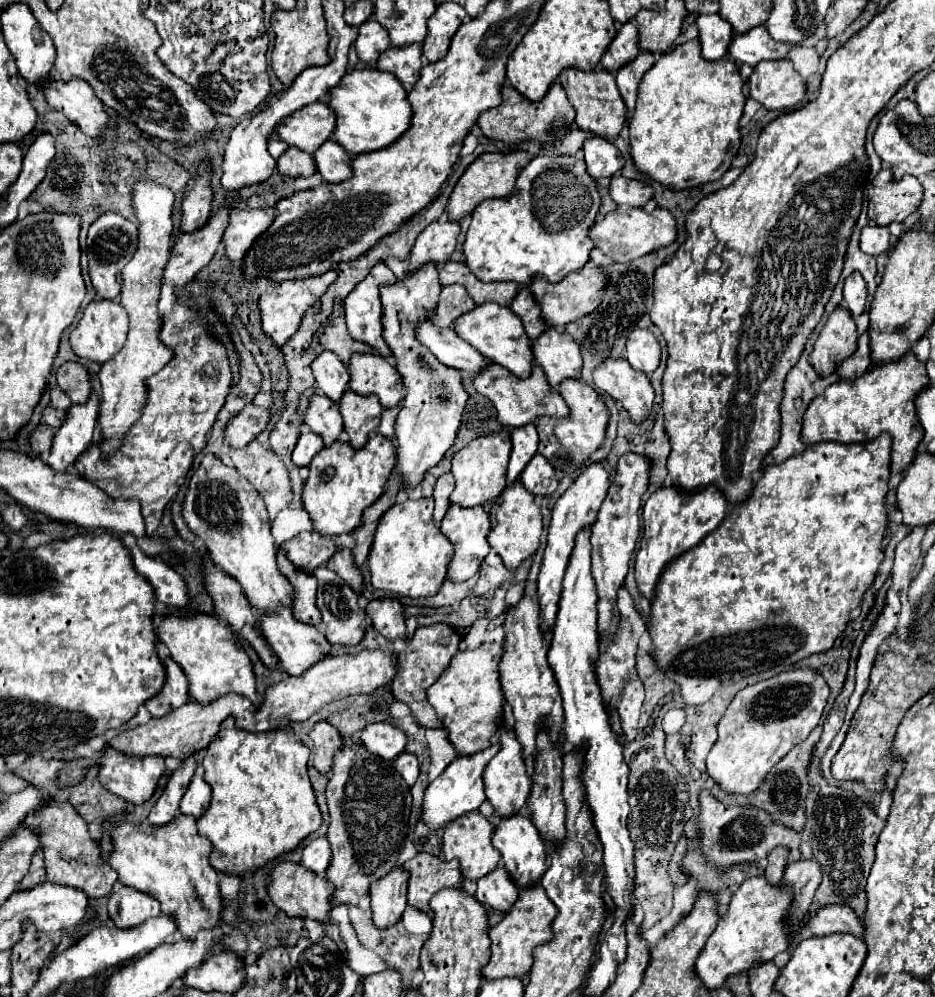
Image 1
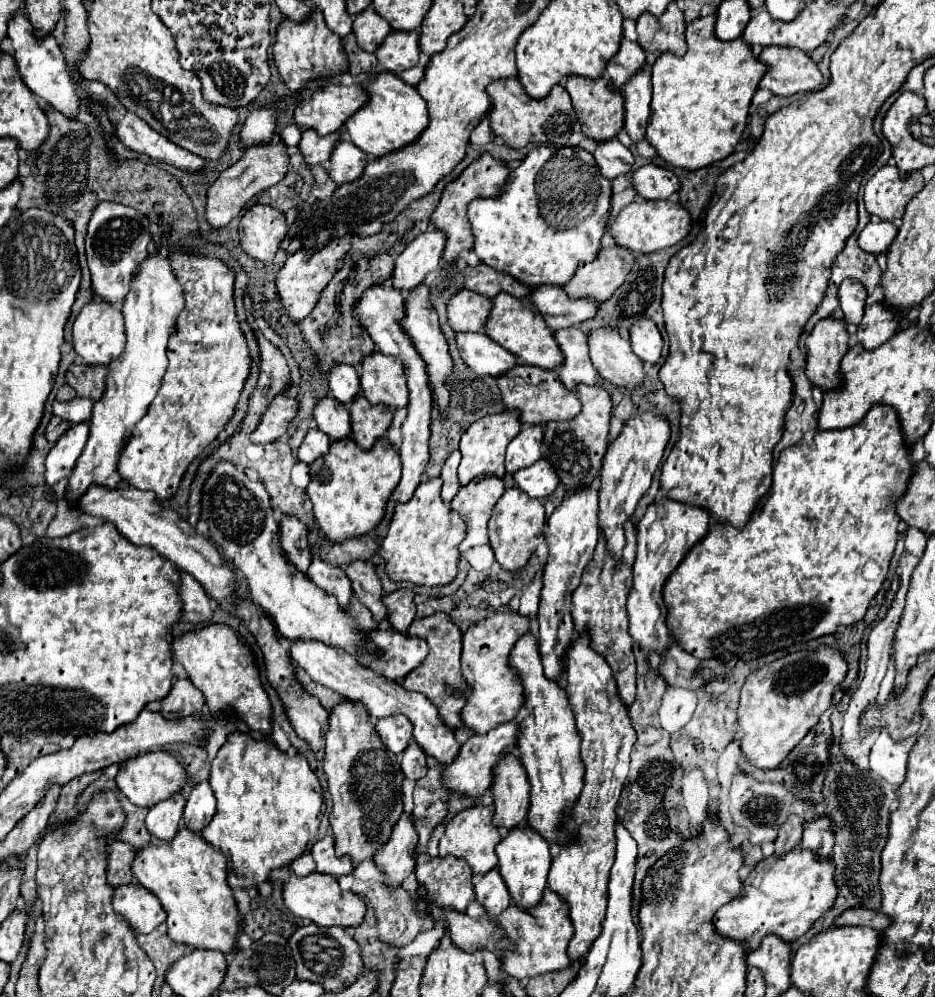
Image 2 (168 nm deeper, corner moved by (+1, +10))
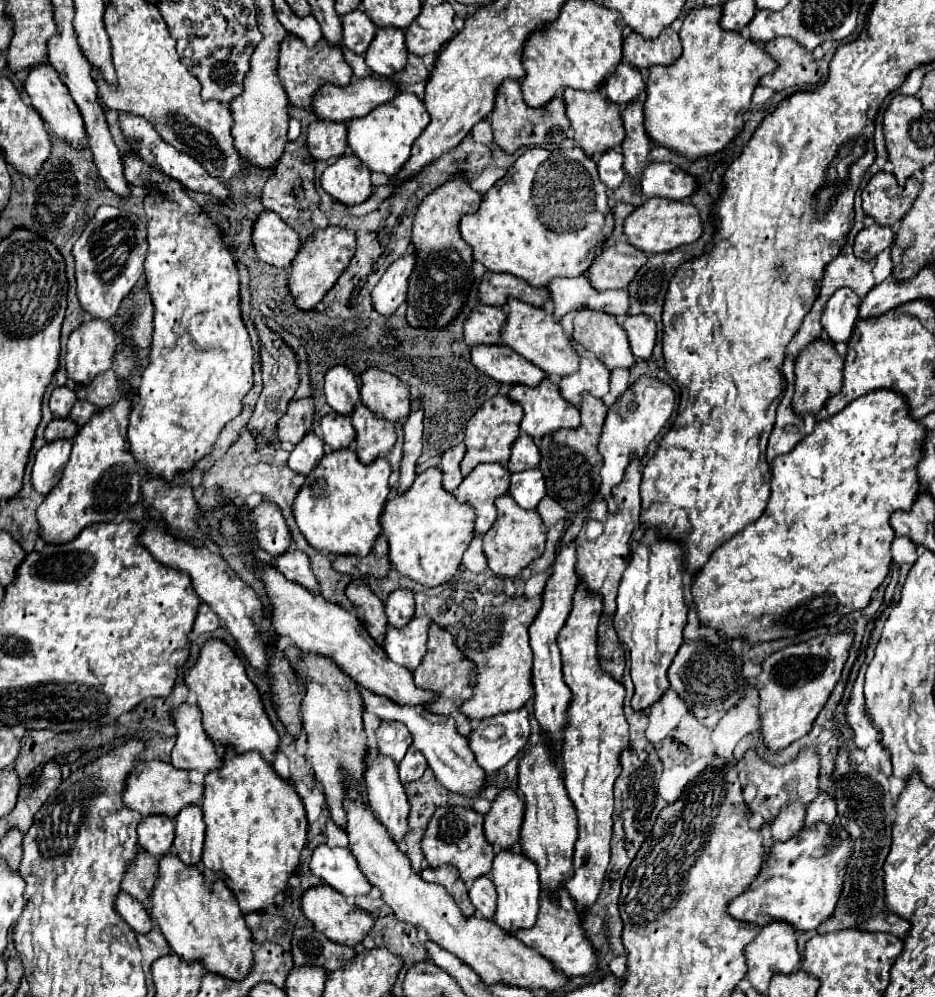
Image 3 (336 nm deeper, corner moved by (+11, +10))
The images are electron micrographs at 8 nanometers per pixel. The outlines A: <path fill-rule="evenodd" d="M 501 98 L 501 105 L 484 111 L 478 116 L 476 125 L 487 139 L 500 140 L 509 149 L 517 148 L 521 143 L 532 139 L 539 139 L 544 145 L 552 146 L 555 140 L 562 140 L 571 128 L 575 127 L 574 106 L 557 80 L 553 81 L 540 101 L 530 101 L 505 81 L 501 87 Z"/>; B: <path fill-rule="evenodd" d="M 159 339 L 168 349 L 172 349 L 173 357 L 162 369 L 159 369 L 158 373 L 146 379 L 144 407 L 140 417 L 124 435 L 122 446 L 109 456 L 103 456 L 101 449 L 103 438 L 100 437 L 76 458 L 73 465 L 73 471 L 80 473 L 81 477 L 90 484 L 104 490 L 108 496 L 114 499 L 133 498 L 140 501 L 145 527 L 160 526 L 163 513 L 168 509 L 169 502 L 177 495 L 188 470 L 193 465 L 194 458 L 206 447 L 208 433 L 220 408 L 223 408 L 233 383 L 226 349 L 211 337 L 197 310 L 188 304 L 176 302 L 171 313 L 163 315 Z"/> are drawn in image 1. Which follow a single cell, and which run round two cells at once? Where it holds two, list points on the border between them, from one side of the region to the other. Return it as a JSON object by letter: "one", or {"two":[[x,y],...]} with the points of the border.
{"A":"one","B":"one"}

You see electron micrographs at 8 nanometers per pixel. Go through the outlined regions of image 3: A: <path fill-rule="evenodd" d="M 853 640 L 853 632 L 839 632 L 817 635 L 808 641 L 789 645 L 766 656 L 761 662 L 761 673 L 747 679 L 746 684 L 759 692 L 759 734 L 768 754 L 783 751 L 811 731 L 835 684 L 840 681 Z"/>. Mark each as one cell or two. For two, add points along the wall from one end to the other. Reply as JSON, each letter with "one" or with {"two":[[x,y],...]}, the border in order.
{"A":"one"}

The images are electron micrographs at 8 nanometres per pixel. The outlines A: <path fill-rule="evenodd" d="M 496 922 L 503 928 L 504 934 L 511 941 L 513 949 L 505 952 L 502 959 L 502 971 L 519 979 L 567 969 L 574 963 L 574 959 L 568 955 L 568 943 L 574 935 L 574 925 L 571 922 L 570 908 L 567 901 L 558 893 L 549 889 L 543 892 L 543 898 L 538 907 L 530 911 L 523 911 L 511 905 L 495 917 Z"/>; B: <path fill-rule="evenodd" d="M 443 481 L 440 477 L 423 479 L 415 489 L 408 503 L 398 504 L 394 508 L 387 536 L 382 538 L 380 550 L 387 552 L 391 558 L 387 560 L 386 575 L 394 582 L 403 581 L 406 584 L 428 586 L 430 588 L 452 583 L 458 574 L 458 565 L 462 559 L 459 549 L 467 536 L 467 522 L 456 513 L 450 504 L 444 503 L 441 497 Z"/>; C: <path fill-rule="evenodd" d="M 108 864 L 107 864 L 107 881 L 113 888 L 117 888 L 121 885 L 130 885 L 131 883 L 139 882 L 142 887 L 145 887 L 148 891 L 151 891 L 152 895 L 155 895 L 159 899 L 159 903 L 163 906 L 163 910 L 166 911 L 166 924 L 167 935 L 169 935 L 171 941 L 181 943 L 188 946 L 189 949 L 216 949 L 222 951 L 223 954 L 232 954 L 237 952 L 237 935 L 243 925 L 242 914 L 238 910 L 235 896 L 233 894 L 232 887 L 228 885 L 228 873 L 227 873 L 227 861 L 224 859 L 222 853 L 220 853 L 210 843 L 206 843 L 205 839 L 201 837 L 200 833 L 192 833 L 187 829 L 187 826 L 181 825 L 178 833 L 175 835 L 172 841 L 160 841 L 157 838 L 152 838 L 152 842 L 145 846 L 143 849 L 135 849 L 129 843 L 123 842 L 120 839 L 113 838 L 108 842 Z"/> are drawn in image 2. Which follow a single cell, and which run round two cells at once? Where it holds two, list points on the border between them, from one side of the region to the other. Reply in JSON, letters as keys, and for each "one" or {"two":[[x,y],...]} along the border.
{"A":"one","B":"one","C":{"two":[[138,849],[131,863],[131,871],[136,881]]}}

